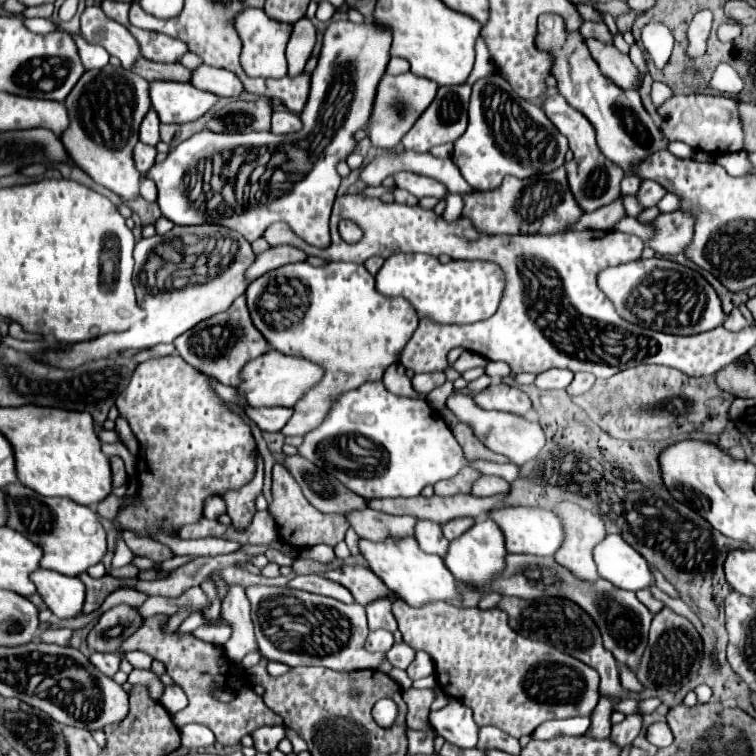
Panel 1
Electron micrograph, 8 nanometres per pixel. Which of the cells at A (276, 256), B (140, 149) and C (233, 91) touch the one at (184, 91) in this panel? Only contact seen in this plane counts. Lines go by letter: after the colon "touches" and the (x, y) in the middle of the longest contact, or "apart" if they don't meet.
A: apart
B: apart
C: touches (204, 90)

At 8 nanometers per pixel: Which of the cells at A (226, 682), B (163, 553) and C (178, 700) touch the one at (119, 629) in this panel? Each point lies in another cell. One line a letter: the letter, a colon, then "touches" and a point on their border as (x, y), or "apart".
A: touches (130, 635)
B: apart
C: apart

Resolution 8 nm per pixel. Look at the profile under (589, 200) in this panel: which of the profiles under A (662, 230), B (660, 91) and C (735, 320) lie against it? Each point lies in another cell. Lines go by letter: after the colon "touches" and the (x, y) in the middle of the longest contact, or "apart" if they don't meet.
A: apart
B: apart
C: apart

